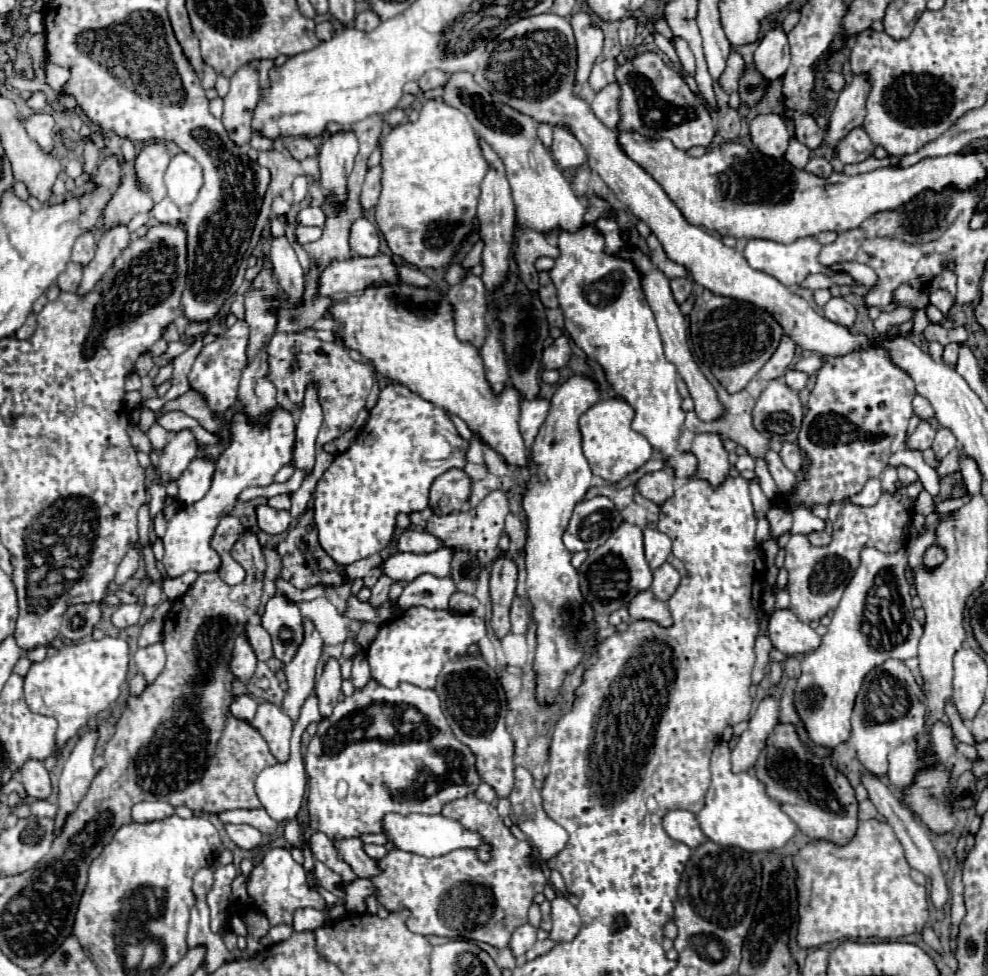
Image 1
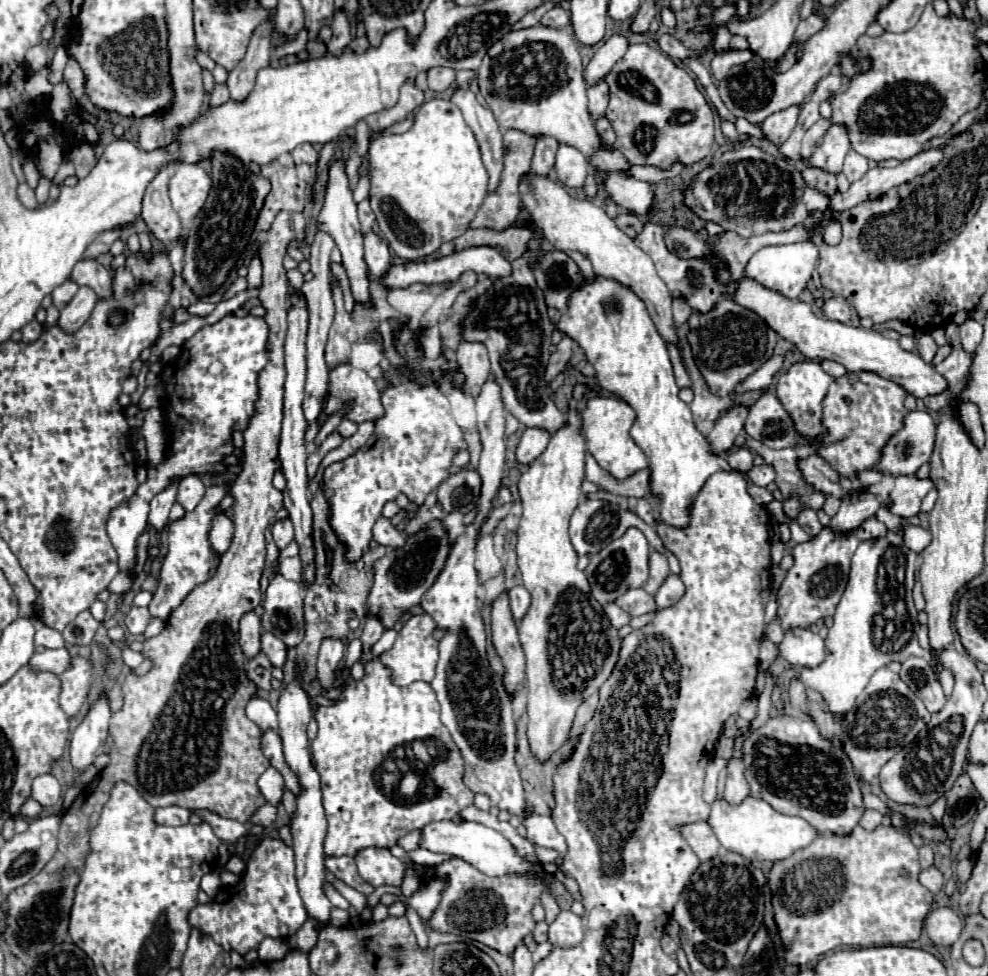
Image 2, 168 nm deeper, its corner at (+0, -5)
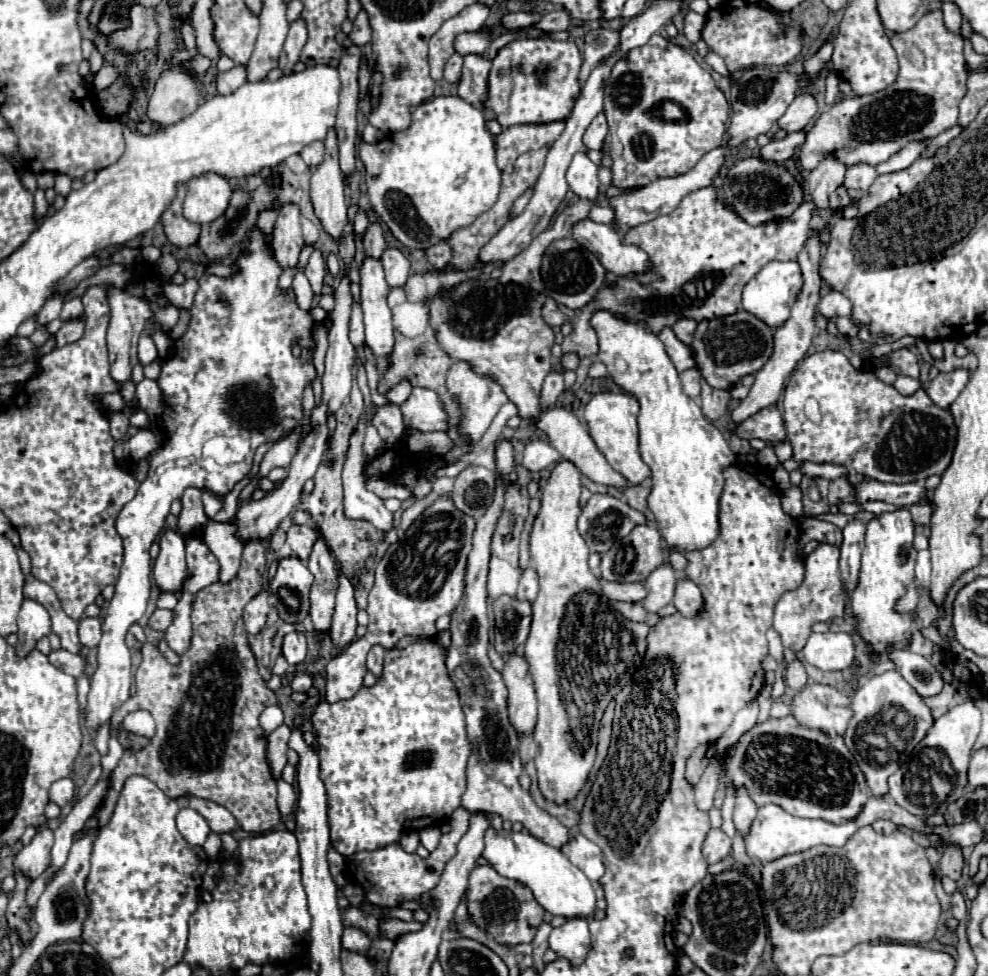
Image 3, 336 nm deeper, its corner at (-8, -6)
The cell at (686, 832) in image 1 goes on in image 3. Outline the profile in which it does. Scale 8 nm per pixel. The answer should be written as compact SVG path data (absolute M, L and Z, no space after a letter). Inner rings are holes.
M711 830L703 844L703 856L709 864L715 864L731 854L731 838L723 830Z

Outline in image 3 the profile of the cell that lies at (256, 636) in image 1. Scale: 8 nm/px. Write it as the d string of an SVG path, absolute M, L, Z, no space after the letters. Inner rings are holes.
M289 632L283 640L283 656L289 664L299 664L305 660L307 654L307 642L303 632Z

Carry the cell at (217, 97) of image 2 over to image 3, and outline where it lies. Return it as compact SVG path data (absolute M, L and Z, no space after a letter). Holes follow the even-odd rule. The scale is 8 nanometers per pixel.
M233 66L231 70L217 74L217 92L219 94L231 94L245 82L247 82L245 66Z

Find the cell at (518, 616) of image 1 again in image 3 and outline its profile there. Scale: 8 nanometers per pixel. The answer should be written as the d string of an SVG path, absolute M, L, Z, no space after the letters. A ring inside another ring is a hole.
M529 566L525 568L521 580L519 580L519 588L517 588L517 598L519 600L529 600L533 602L535 596L537 596L537 590L539 590L539 584L537 584L537 572Z

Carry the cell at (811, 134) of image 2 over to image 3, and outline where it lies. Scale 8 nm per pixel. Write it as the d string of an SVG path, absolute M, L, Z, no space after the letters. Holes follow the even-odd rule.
M941 10L927 12L911 30L895 34L891 44L901 62L897 82L871 96L843 98L823 112L801 146L799 162L807 172L811 172L821 162L821 156L827 154L839 156L845 166L861 162L877 166L907 142L935 138L957 124L957 106L965 96L967 66L961 36L951 34L943 26Z

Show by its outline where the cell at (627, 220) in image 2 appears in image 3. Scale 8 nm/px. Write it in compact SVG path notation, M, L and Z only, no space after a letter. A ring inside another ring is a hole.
M595 204L591 210L589 210L589 220L593 222L599 222L599 224L609 224L613 222L613 210L609 206L601 206L601 204Z

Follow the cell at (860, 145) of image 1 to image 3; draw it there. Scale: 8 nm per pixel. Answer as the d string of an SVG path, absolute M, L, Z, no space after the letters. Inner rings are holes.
M855 164L855 166L847 168L843 186L845 188L853 188L853 190L867 190L875 182L877 176L879 174L875 172L873 166L869 166L869 164Z

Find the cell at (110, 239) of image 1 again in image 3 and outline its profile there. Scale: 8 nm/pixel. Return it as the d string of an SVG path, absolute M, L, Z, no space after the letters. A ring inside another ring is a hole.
M83 318L79 320L69 320L69 322L63 322L61 330L55 334L55 346L61 348L65 344L71 344L75 340L79 340L83 336L83 330L85 330L85 324L83 324Z

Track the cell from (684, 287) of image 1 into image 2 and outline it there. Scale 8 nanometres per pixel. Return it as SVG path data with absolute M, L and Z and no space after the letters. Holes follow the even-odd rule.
M673 299L673 319L675 325L681 325L689 319L691 315L691 307L685 303L685 299Z

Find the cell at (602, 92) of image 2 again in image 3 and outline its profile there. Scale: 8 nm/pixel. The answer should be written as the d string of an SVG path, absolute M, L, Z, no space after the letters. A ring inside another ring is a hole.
M597 114L593 118L593 122L589 124L589 128L585 130L585 136L583 136L583 144L589 148L589 150L601 150L603 146L603 138L607 136L607 120L605 120L605 114Z

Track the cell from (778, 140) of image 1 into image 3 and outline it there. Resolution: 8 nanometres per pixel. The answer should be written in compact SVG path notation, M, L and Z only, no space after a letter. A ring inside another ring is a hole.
M799 94L787 108L787 112L779 118L779 126L787 132L803 130L811 118L817 114L817 100L813 94Z

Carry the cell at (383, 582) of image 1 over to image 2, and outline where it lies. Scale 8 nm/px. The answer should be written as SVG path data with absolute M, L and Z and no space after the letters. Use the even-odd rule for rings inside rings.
M369 615L365 619L365 625L363 625L363 635L361 635L361 641L363 641L363 651L369 651L371 645L381 637L381 633L385 631L383 623L377 619L377 615Z

